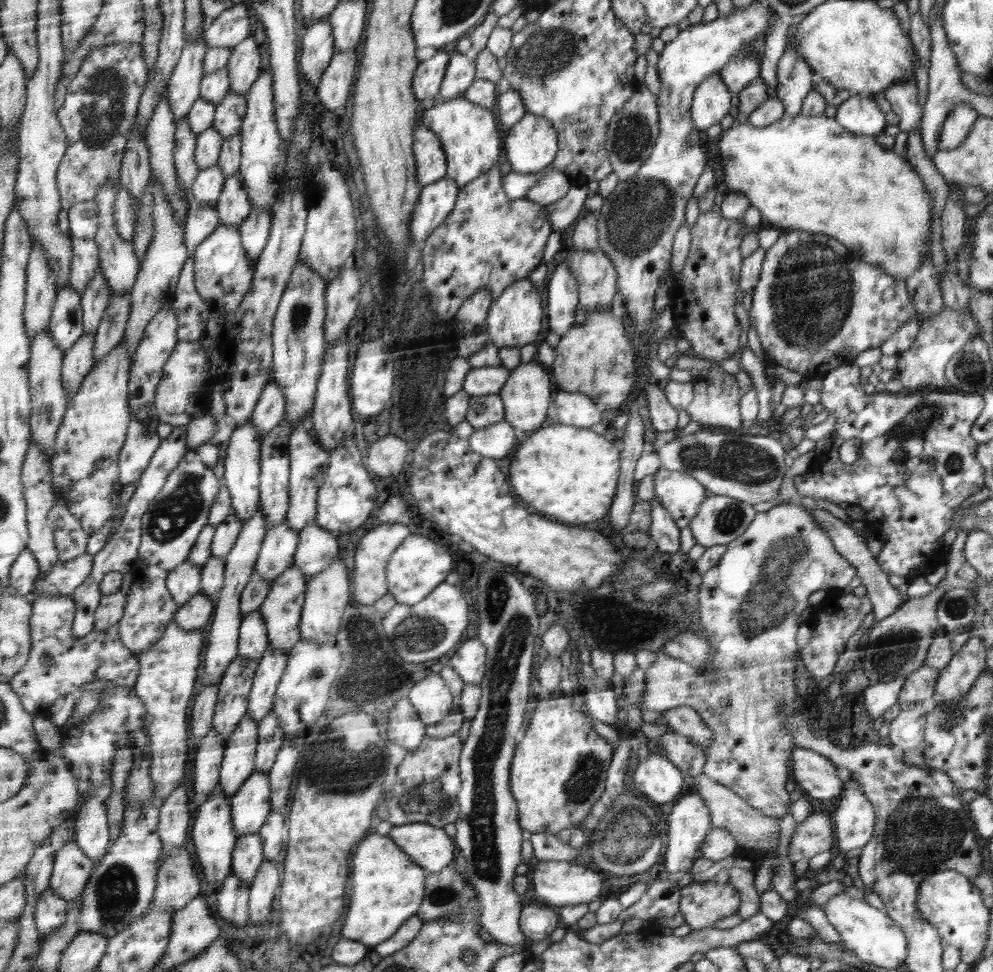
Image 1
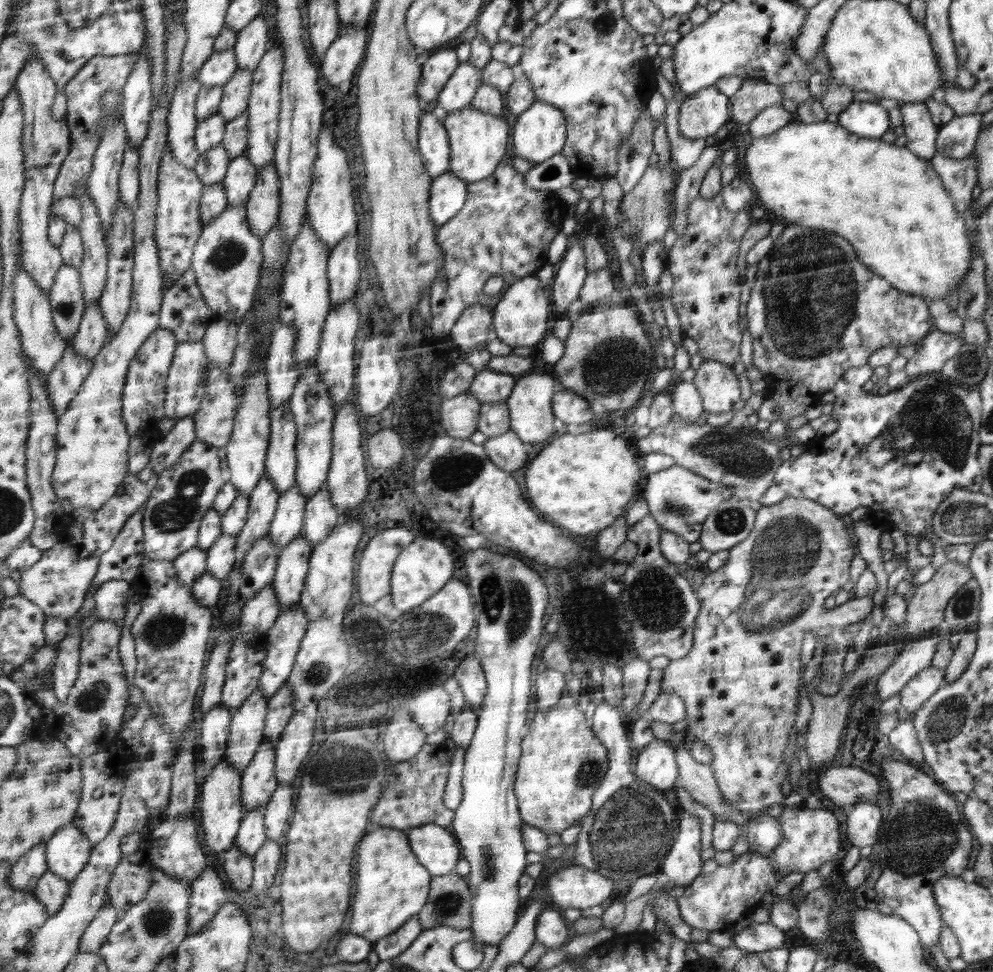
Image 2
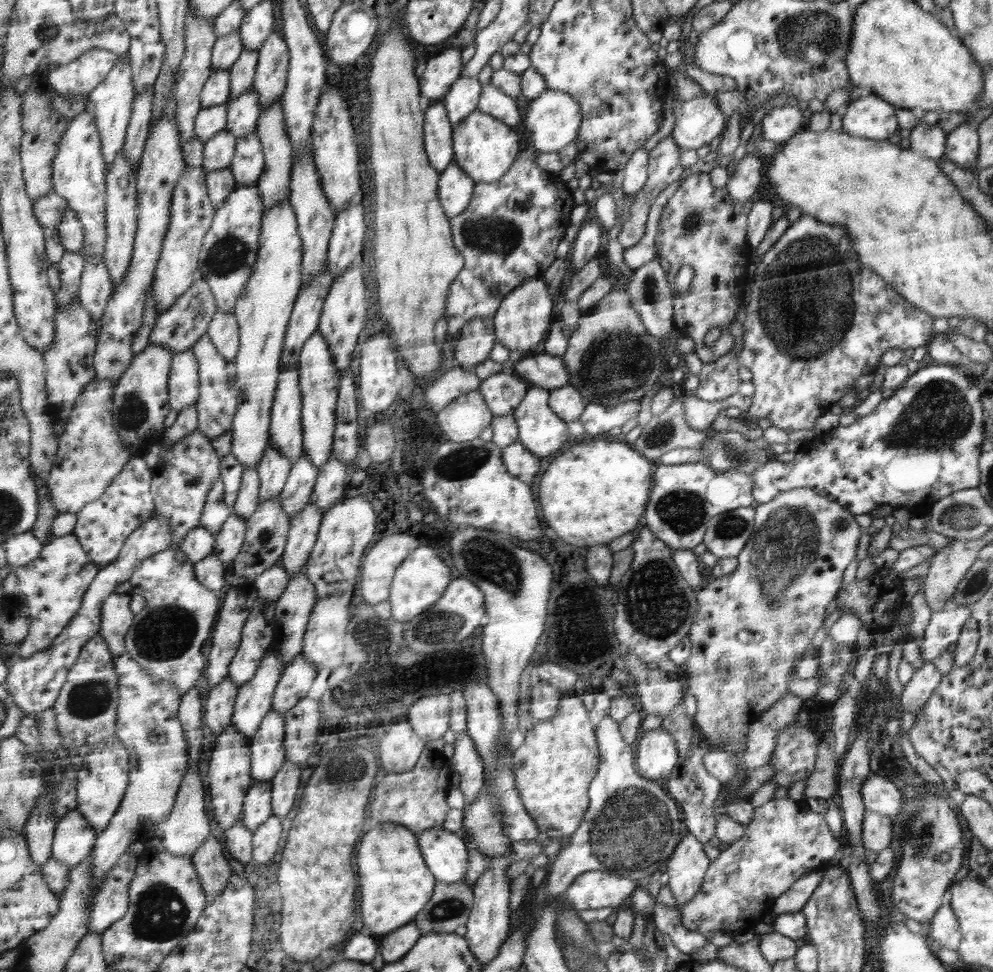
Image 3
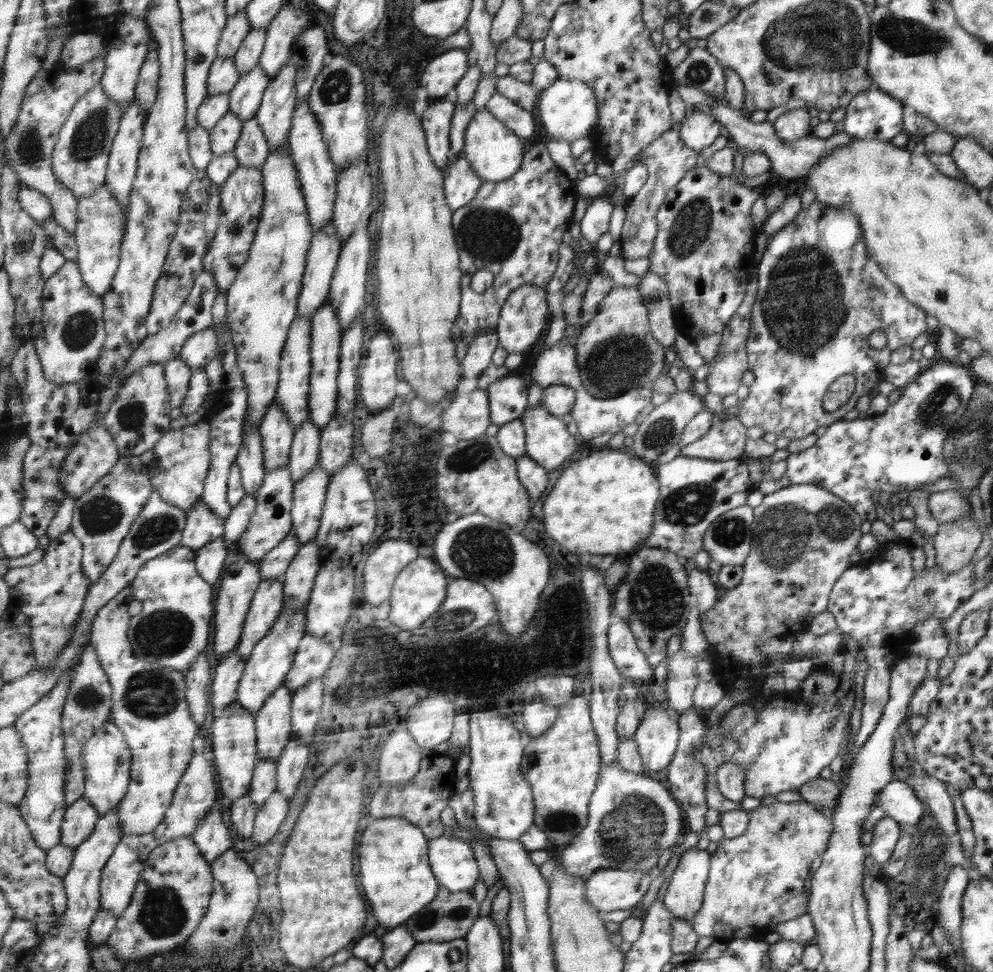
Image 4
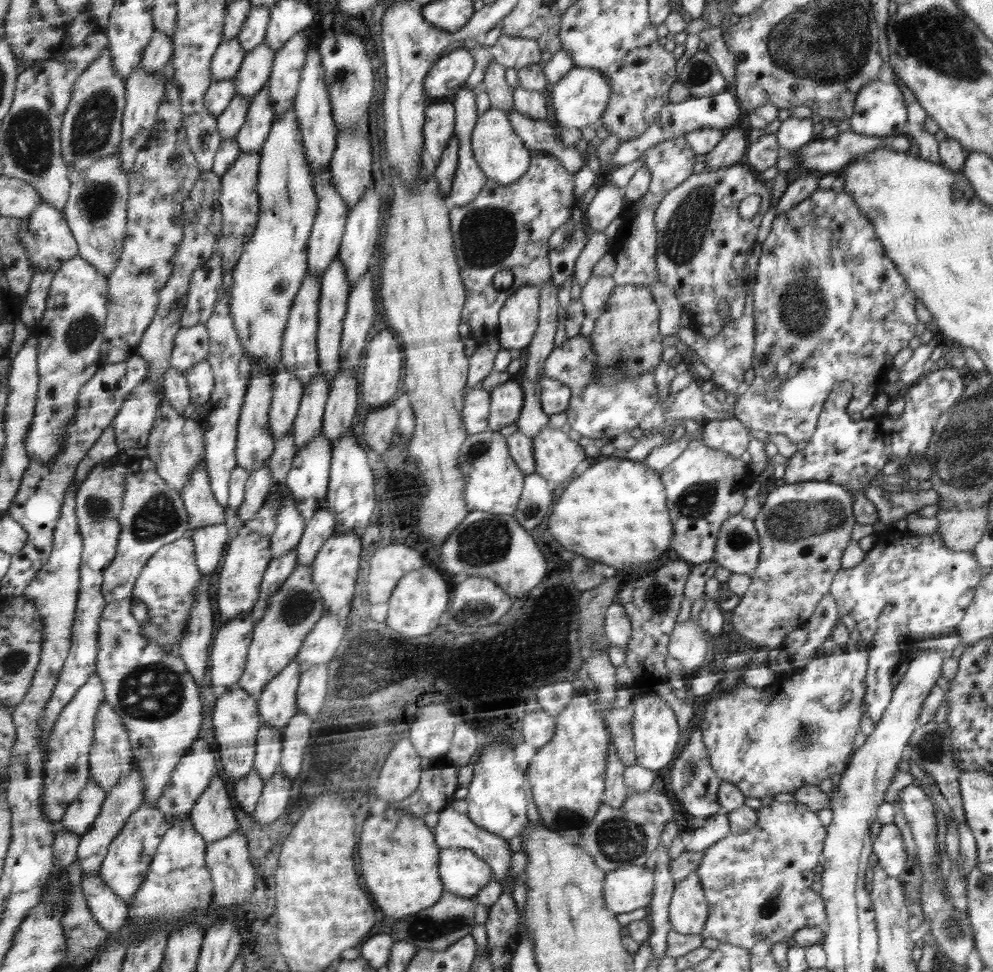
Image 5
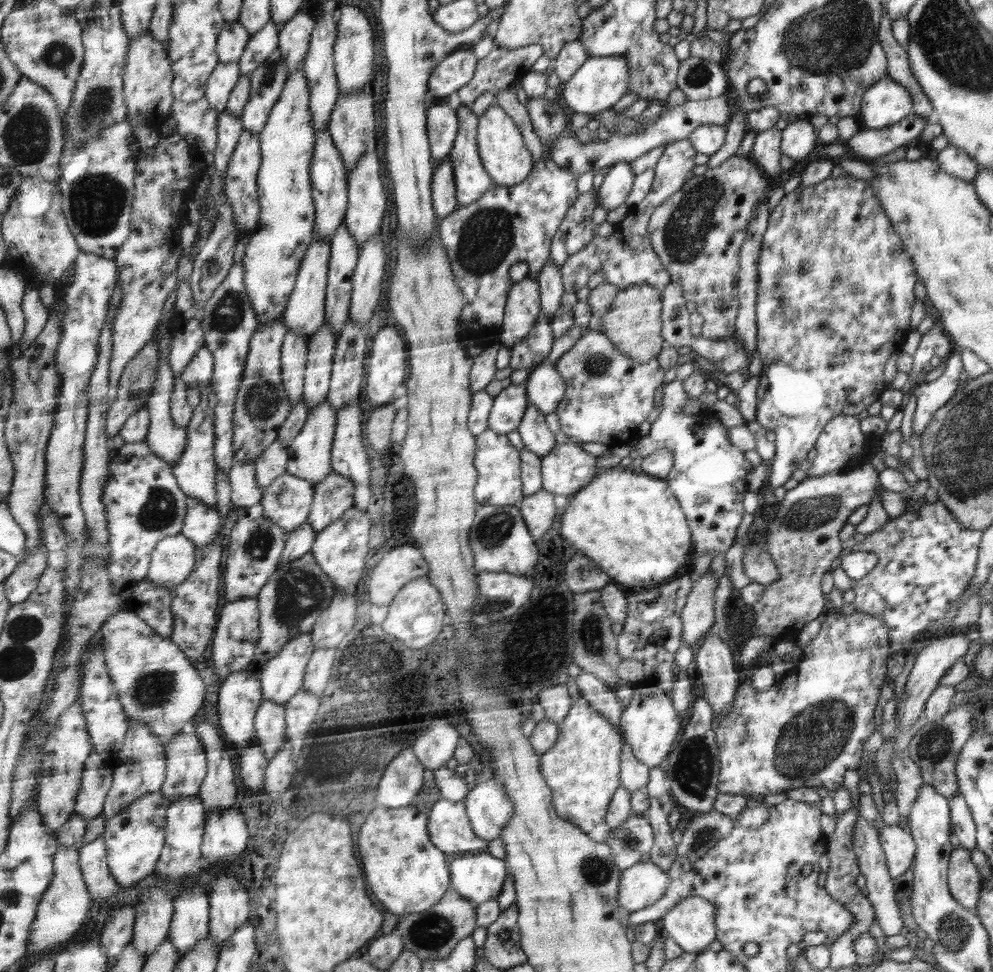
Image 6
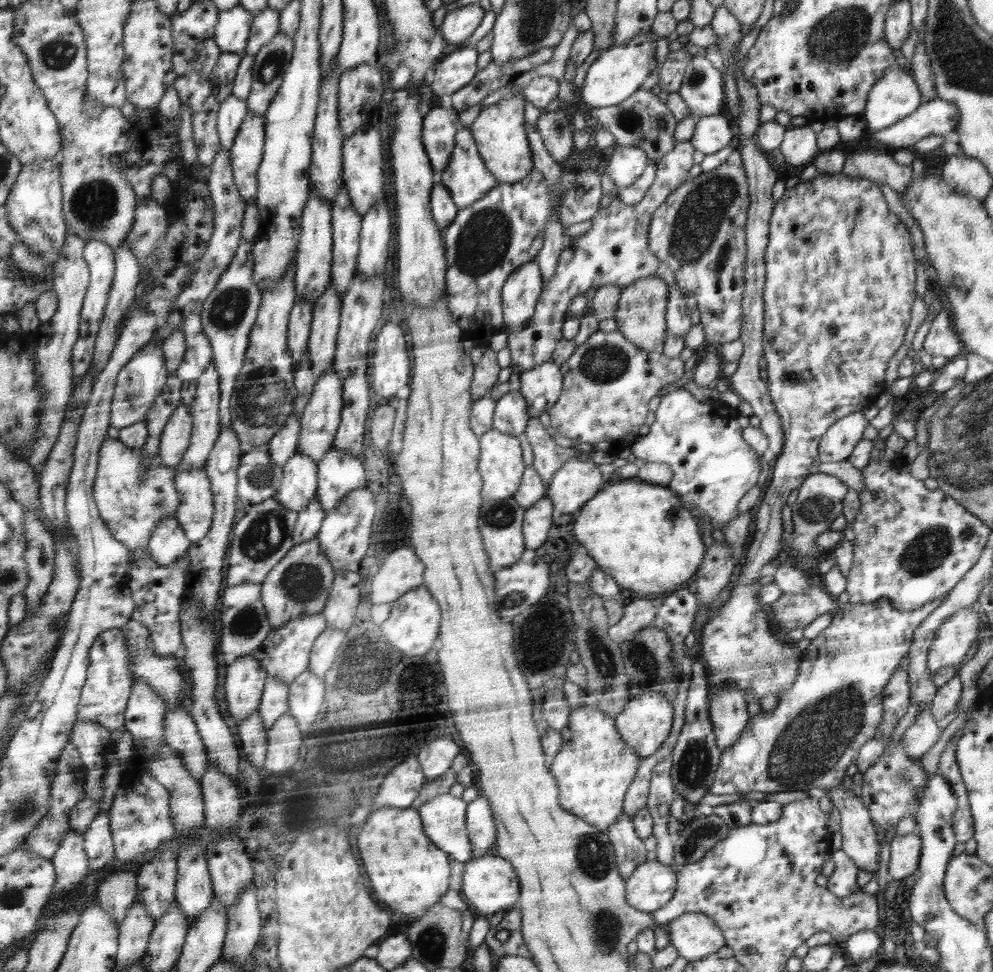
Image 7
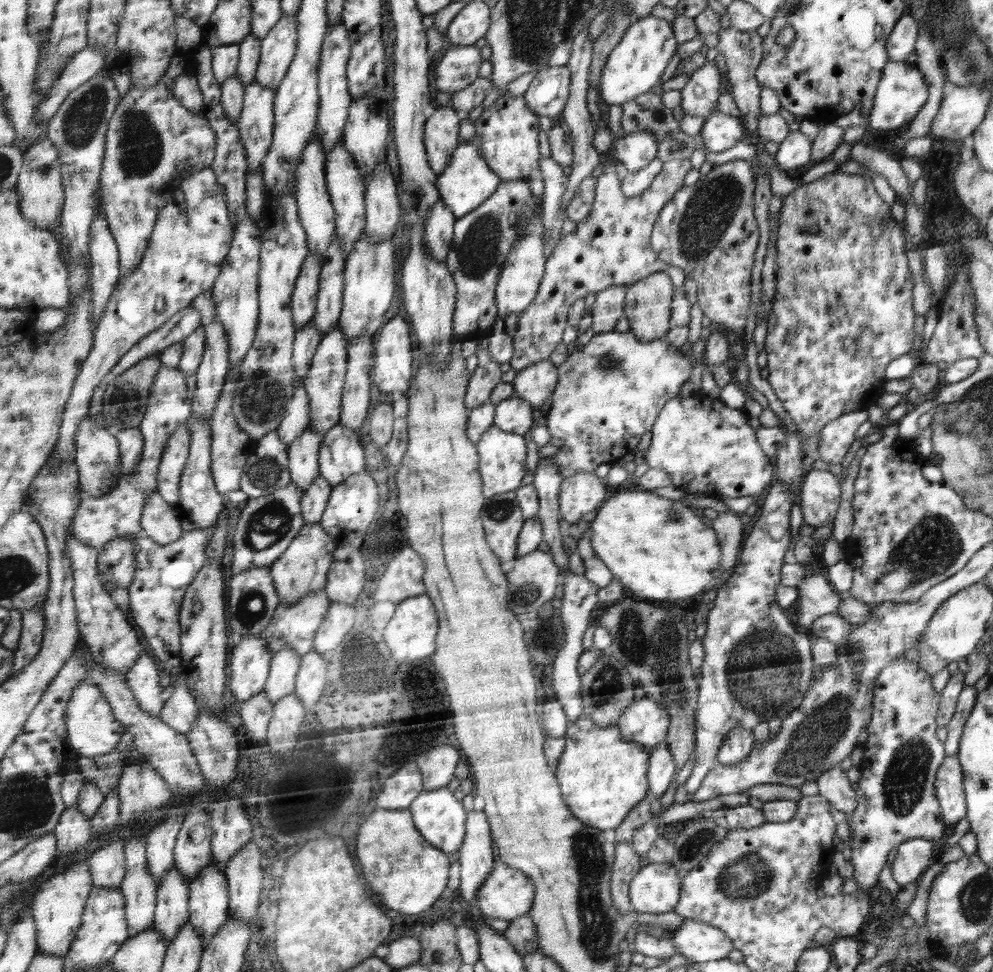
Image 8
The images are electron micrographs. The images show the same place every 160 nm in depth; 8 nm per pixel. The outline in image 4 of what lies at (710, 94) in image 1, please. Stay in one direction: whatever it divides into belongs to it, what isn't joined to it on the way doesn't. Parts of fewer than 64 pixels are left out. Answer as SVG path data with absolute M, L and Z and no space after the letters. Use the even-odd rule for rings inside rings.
M692 111L685 115L678 129L682 142L688 148L700 153L720 136L722 125L706 111Z

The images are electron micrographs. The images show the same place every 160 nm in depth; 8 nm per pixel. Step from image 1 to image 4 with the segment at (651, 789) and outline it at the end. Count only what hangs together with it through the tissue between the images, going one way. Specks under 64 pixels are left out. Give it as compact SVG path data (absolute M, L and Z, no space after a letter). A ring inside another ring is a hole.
M647 703L645 715L633 734L645 772L661 771L675 759L676 744L679 744L678 724L668 716L670 713L666 707Z

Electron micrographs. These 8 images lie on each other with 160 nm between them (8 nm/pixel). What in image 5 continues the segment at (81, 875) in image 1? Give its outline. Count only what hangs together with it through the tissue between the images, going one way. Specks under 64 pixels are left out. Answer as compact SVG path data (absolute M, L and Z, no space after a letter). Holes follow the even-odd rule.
M89 779L84 790L68 806L64 817L57 826L81 836L89 832L102 810L106 796L107 794L98 787L98 783Z

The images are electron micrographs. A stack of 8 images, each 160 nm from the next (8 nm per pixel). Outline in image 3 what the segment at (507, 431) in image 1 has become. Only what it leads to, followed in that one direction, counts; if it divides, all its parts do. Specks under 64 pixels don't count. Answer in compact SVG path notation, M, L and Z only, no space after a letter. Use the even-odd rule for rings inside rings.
M520 441L505 446L502 457L507 470L529 485L542 472L540 468L542 458L530 452Z

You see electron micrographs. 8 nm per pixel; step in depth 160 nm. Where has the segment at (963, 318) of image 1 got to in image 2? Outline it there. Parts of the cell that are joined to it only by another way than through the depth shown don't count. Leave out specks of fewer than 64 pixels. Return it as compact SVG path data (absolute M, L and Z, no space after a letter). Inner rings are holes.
M934 330L917 346L914 355L907 359L904 370L908 379L941 371L947 360L950 360L963 344L962 338L958 336Z

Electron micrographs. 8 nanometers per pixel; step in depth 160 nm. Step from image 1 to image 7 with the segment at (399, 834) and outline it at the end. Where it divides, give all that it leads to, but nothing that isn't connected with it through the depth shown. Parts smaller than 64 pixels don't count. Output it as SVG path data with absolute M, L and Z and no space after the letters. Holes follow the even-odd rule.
M486 855L464 863L462 896L476 915L491 916L500 910L516 908L522 888L519 877L508 859L500 855Z

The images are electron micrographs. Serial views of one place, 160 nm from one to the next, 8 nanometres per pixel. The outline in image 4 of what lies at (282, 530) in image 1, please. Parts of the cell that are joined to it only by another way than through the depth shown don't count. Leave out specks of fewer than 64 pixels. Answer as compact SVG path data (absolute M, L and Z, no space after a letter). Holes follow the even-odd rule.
M308 414L308 419L294 433L295 438L291 445L291 456L287 468L289 468L290 478L295 485L315 468L319 460L322 430L311 422L310 414Z

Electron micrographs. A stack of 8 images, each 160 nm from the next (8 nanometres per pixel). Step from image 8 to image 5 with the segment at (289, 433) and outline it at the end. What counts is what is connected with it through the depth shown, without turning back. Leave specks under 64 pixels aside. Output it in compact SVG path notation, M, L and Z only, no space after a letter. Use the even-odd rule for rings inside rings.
M265 462L261 468L251 472L245 482L245 497L243 503L236 509L238 520L244 525L251 516L263 505L271 485L269 464Z

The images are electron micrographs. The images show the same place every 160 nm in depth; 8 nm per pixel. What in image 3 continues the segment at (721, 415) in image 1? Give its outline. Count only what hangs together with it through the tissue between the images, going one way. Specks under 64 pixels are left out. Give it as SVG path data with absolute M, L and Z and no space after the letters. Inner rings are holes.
M733 350L714 362L704 363L697 374L698 388L692 394L707 402L722 401L737 394L741 383L738 377L740 365L741 362Z

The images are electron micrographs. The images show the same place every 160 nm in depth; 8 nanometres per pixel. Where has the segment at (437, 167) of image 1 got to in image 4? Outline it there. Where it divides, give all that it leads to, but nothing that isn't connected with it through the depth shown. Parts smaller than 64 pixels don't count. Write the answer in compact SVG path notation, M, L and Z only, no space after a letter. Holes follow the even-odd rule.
M446 97L439 99L435 103L428 105L427 109L422 114L422 123L424 126L425 134L427 137L427 146L430 150L431 157L434 159L434 163L441 170L446 168L446 162L448 162L450 148L450 120L454 120L454 104L448 102Z

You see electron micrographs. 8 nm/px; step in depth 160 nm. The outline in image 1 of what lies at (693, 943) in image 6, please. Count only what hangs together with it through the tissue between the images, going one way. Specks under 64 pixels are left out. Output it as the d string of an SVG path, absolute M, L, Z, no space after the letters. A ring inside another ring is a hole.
M686 792L668 807L668 846L665 846L662 870L667 873L683 872L686 876L689 868L700 854L702 842L706 840L711 828L711 812L704 799L694 793Z

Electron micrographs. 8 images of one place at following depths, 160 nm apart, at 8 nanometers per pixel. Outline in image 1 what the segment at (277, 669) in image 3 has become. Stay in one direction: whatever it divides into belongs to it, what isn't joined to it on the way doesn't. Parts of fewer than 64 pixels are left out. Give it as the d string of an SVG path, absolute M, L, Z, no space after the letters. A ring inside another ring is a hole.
M245 714L235 732L228 737L226 744L226 753L223 755L222 768L219 770L219 785L224 791L224 795L232 798L238 793L240 787L244 786L244 782L255 772L255 754L258 752L259 744L259 727L258 722L249 715Z

